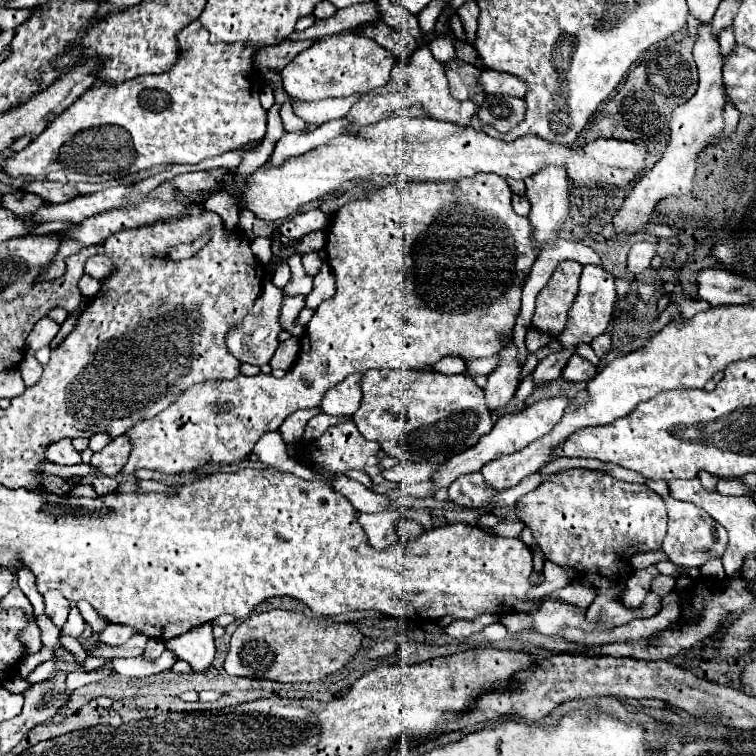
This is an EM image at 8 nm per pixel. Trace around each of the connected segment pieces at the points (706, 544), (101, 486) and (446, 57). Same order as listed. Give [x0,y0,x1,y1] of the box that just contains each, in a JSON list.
[[662,497,728,569],[92,475,118,495],[430,33,454,63]]

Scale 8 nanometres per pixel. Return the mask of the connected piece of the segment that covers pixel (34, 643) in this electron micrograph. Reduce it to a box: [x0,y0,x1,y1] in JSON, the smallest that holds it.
[20,623,42,653]

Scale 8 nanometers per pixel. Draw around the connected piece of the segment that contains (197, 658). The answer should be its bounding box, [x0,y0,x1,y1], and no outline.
[164,623,216,672]

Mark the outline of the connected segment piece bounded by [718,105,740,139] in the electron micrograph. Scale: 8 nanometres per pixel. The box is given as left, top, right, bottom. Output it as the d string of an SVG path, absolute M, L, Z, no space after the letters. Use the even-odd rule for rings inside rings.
M726 105L726 117L724 117L726 129L724 129L724 133L722 133L718 139L722 139L726 133L728 133L728 135L734 133L734 129L736 129L736 125L738 125L738 117L740 117L740 113L738 113L736 109L732 109L732 105Z

